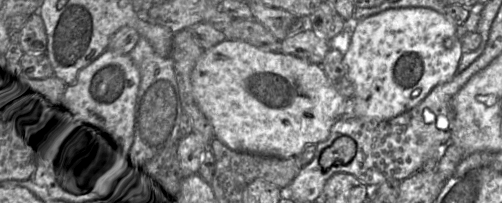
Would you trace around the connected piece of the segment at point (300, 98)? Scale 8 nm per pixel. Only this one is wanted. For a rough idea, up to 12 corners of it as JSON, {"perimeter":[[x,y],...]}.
{"perimeter":[[225,38],[191,76],[219,141],[282,159],[346,100],[318,64]]}

